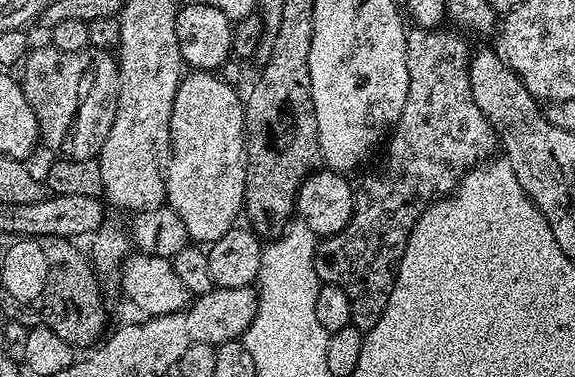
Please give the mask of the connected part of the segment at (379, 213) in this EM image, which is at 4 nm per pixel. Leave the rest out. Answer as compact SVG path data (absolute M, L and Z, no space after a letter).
M411 28L407 32L407 67L409 68L409 96L399 121L395 123L386 143L387 155L372 174L363 178L355 190L355 207L351 222L336 234L328 234L315 247L315 271L320 283L341 288L349 296L351 325L369 331L381 320L385 304L393 292L395 273L411 229L419 215L436 196L443 196L458 183L473 166L492 157L497 135L477 108L469 88L469 49L455 34L446 34L443 28Z

